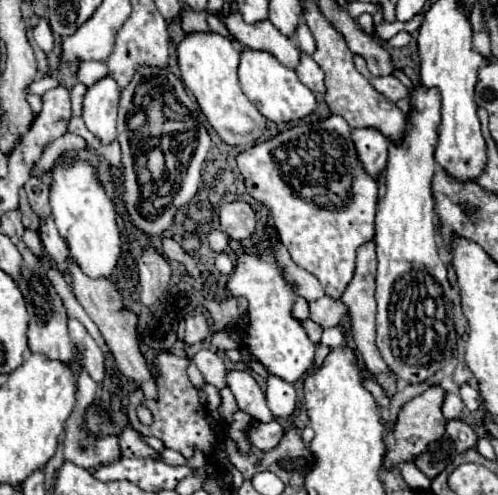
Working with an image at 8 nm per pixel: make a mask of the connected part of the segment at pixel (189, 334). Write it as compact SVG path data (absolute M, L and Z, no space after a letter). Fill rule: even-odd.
M202 314L190 316L186 320L186 332L184 332L184 344L186 346L202 342L206 338L206 334L208 334L208 326L206 326L206 318Z

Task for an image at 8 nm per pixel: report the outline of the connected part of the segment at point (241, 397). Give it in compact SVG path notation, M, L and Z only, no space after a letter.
M228 370L226 382L242 412L250 414L258 422L272 420L272 412L266 406L264 392L260 390L258 382L254 380L254 376L248 370Z

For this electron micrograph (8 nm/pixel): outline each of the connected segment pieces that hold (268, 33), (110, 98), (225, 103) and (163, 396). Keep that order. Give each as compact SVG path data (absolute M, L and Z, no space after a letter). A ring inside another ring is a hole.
M222 10L218 16L224 22L224 26L228 28L228 32L242 46L268 50L284 66L288 66L292 70L298 68L300 58L302 58L300 48L294 44L294 40L290 36L284 36L282 32L278 32L278 28L274 28L274 24L270 20L248 24L248 22L244 22L240 12L232 12L232 10L228 10L228 12Z
M112 74L88 86L84 94L82 118L86 122L86 128L104 142L112 142L116 138L118 96L120 96L120 86Z
M190 32L182 38L176 52L184 86L196 96L200 110L220 138L230 146L254 144L262 136L266 118L254 108L240 88L236 74L240 48L216 32Z
M160 352L156 356L156 360L154 360L154 384L156 384L158 398L156 400L146 400L144 392L140 388L130 390L128 392L128 418L130 418L130 422L134 424L136 430L140 430L146 436L160 438L166 448L180 452L184 458L192 458L194 448L196 448L208 460L214 460L212 452L214 452L214 448L218 444L218 434L216 434L214 426L206 420L208 414L206 414L206 408L200 402L198 390L190 384L188 376L186 376L188 364L190 364L190 360L186 356ZM138 402L144 402L152 410L152 414L154 414L154 424L152 426L142 426L138 422L138 416L136 416Z

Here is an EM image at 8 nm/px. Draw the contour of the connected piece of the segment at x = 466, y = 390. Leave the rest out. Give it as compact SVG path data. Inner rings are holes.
M470 384L460 386L460 398L462 398L462 402L466 404L466 408L468 408L470 412L478 410L478 408L480 408L480 404L482 404L480 392L478 392L474 386L470 386Z

